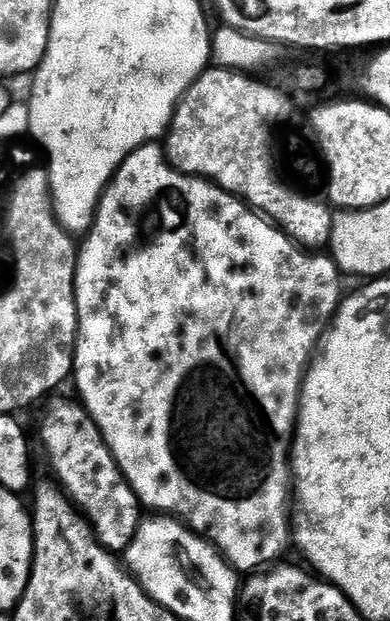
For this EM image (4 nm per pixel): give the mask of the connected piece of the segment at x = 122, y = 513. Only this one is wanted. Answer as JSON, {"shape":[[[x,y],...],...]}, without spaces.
{"shape":[[[58,399],[51,405],[42,423],[42,441],[46,445],[46,453],[58,474],[57,480],[74,506],[89,519],[102,546],[111,553],[125,553],[144,518],[143,508],[106,447],[96,421],[92,421],[81,402],[73,402]]]}

